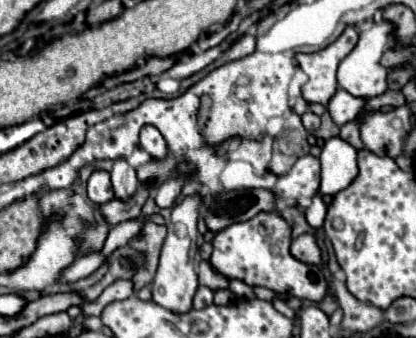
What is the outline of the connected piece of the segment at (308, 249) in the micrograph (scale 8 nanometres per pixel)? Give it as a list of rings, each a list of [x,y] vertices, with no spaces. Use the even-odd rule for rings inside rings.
[[[304,233],[300,237],[296,237],[292,241],[292,255],[296,255],[296,259],[304,261],[304,263],[322,263],[322,251],[316,243],[316,235],[312,233]]]

